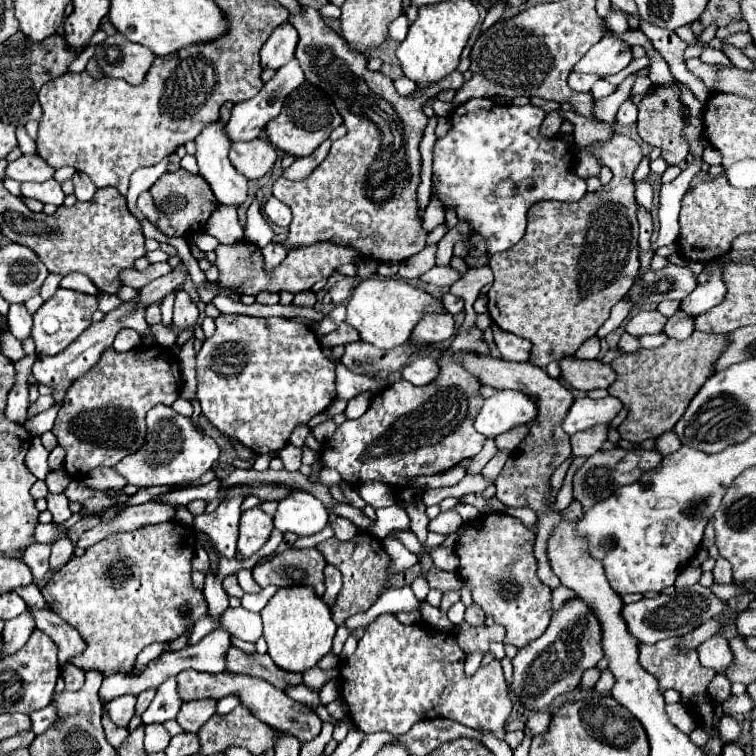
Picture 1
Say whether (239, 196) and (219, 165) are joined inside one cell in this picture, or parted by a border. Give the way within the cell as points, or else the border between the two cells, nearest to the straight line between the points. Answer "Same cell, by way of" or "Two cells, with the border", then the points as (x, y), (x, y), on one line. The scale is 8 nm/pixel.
Same cell, by way of (227, 190)

